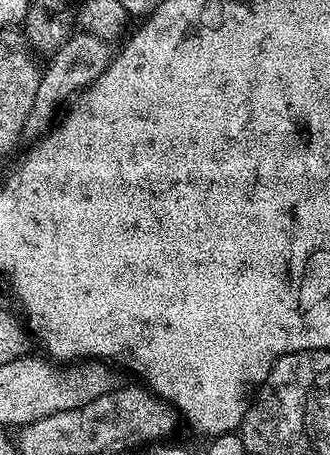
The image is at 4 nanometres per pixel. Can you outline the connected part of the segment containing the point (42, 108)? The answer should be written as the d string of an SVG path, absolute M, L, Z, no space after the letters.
M75 32L64 43L64 47L57 49L49 58L50 66L41 70L42 78L40 87L36 87L36 99L32 99L32 111L28 115L25 136L42 139L51 132L50 124L58 113L58 108L66 100L77 98L89 85L96 83L100 75L110 66L112 60L112 49L107 42L93 37L91 33Z

